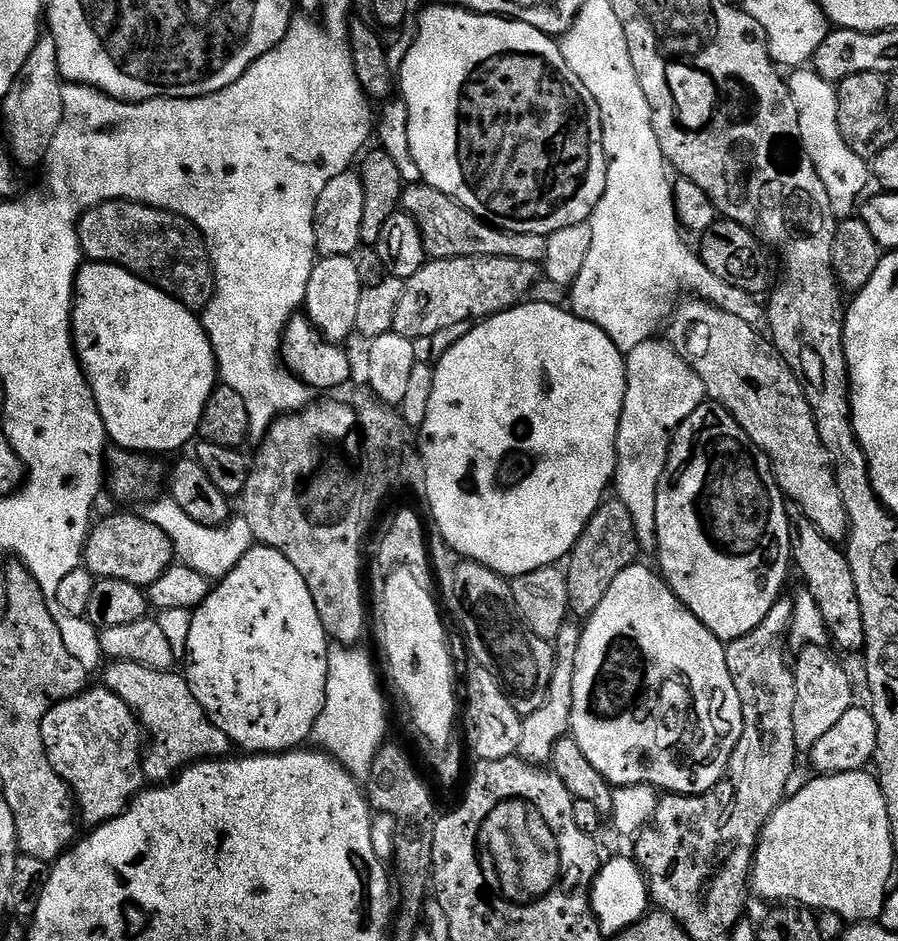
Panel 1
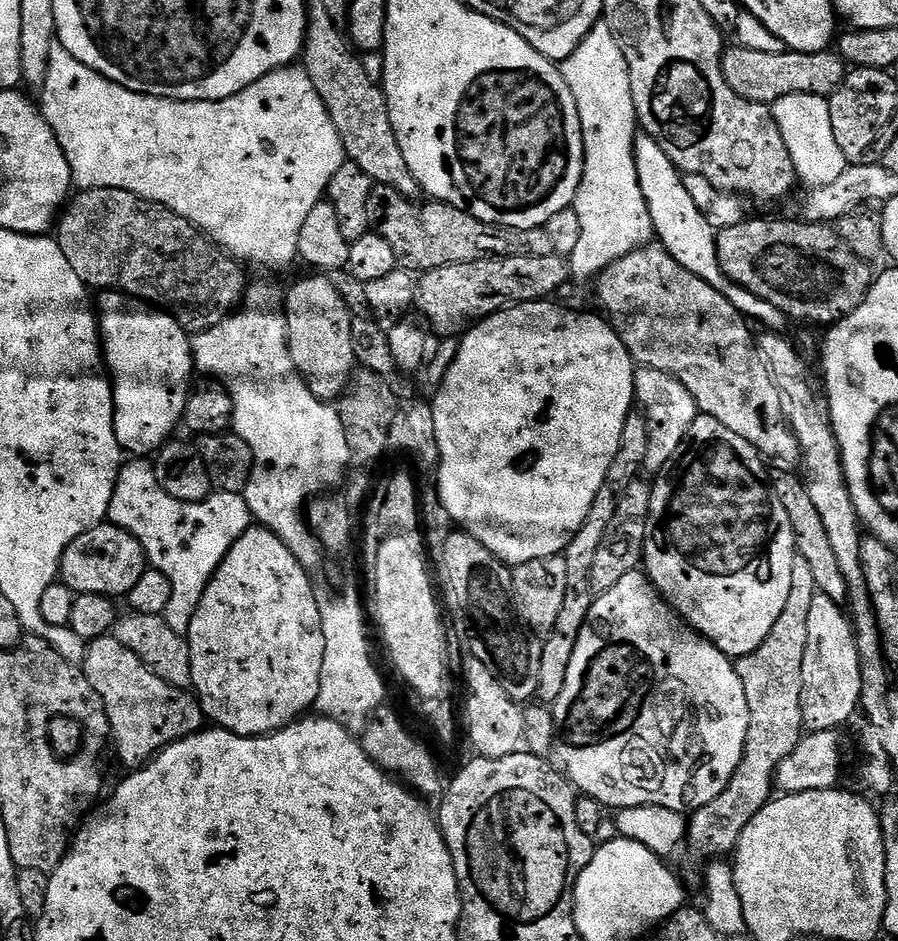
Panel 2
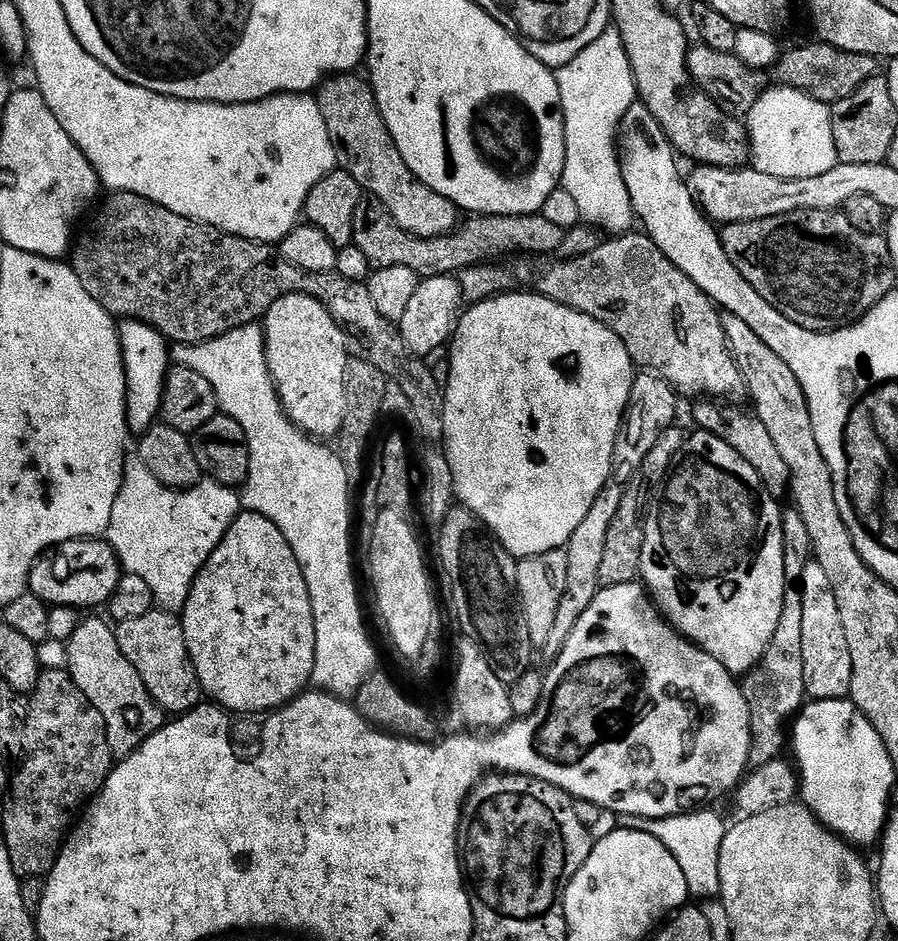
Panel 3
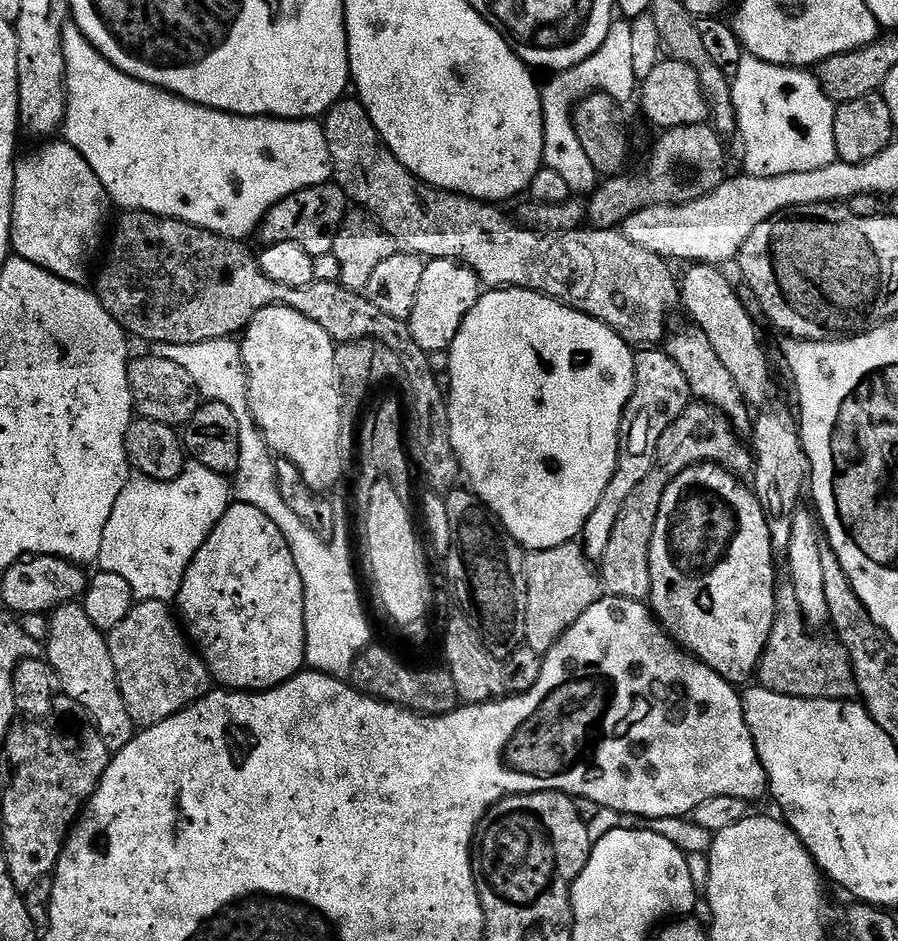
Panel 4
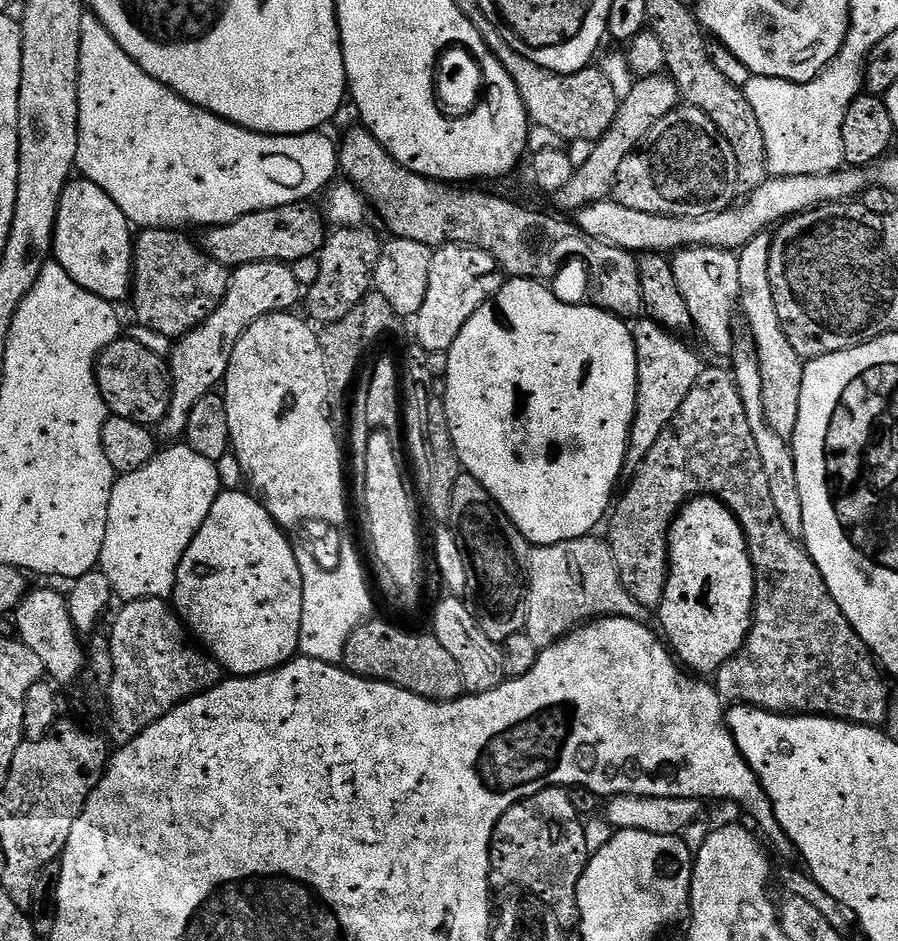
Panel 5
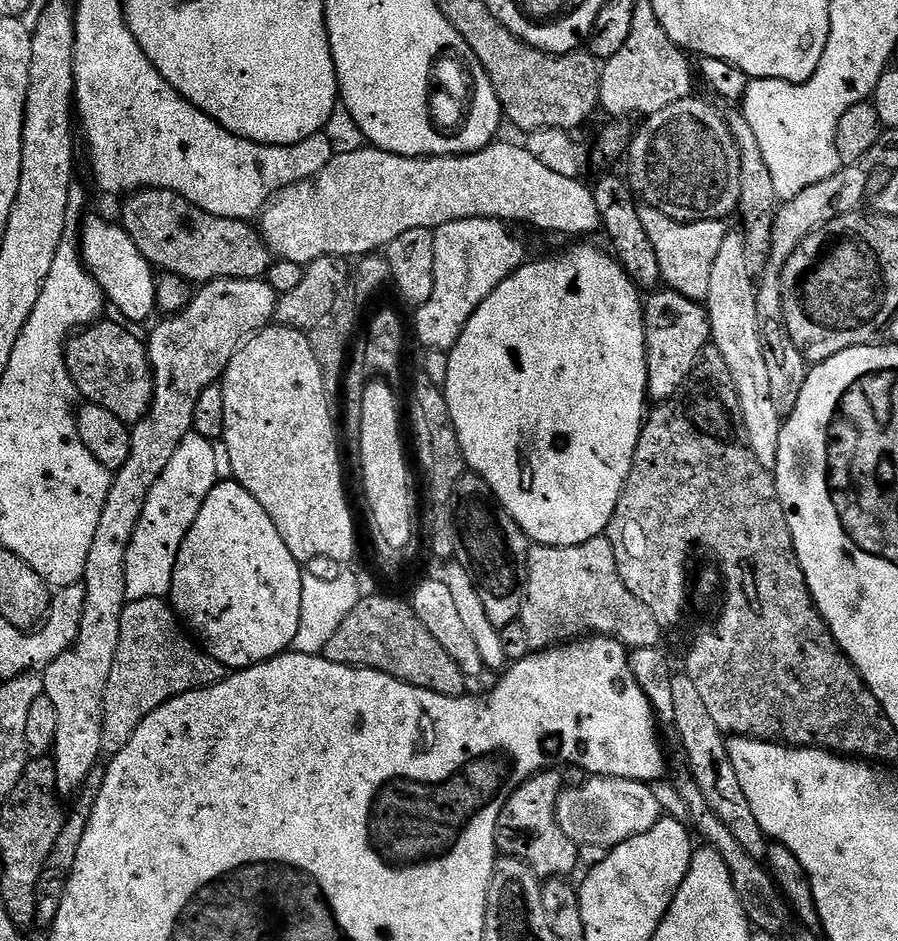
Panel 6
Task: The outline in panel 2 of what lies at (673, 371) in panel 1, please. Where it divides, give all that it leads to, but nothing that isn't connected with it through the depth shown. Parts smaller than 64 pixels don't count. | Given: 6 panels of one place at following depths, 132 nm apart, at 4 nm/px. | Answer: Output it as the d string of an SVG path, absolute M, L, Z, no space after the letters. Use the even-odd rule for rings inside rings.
M641 367L636 374L636 398L635 403L642 413L644 422L648 427L648 441L644 458L643 471L649 474L661 472L666 462L678 450L686 430L698 415L698 409L694 398L678 378L670 374L662 374L662 370Z

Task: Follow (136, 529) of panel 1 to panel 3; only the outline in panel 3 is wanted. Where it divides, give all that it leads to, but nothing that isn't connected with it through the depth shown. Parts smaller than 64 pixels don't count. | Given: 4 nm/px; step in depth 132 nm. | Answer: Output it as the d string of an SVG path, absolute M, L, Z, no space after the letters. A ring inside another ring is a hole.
M107 539L71 540L50 548L37 559L28 576L28 592L49 606L70 606L77 610L107 605L116 593L122 575L120 559Z

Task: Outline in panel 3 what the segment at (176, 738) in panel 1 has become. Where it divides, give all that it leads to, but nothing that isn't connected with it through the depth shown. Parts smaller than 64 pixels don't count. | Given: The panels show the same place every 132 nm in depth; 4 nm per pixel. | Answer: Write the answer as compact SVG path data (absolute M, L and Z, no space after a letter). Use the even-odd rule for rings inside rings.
M81 619L74 634L66 641L66 670L72 675L72 681L78 686L78 690L82 690L82 694L86 694L86 698L90 698L90 702L98 709L98 714L102 714L102 722L106 722L106 738L113 757L123 758L138 750L138 746L142 746L146 738L150 738L159 728L164 727L166 713L156 705L142 678L138 678L138 670L130 666L130 658L122 654L113 625L107 619L104 620Z

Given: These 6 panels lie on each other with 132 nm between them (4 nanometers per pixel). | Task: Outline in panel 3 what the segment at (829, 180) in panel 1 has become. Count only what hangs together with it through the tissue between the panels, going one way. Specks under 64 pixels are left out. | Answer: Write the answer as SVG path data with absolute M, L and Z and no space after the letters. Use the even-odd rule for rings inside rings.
M787 86L769 87L746 114L750 164L774 178L818 178L838 162L829 105Z

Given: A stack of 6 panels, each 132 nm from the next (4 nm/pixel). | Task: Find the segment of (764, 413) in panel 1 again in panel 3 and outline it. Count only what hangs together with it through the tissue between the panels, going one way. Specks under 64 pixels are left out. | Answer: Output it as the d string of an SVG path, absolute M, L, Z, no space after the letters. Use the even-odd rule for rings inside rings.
M646 234L634 235L613 235L601 242L598 250L590 250L590 254L582 254L573 260L556 258L560 260L541 263L544 265L536 272L535 291L614 330L614 334L622 338L622 346L626 346L633 365L640 370L655 372L672 385L681 397L739 401L739 396L745 395L746 385L744 375L740 373L740 367L736 365L728 346L721 309L713 304L706 293L698 290L698 286L694 286L694 282L690 282L690 278L686 278L686 274L682 274L682 270L678 270L678 266L674 266L666 254L662 254L662 250L658 250L652 239Z

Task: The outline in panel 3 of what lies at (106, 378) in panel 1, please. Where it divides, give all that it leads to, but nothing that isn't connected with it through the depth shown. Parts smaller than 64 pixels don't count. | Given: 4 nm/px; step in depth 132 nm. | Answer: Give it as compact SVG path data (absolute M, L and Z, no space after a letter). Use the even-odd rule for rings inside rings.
M137 320L123 321L119 329L128 383L128 426L133 433L143 434L157 423L160 416L164 386L170 371L170 363L168 364L170 344L161 332Z

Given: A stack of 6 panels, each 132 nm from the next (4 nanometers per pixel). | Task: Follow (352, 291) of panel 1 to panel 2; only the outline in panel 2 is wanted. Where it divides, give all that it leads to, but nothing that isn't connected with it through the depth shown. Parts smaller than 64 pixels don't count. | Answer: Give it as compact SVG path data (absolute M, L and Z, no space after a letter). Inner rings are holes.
M308 274L282 300L284 321L288 327L288 353L320 400L335 401L348 385L348 378L357 367L356 347L352 341L352 314L348 305L324 274Z

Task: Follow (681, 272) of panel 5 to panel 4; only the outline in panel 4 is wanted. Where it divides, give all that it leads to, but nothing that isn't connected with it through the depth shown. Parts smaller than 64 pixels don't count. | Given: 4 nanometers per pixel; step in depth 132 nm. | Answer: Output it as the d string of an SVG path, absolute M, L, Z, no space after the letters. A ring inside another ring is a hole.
M696 264L689 267L685 276L682 276L682 308L690 317L692 323L699 326L706 338L710 338L710 343L714 345L714 351L717 352L718 358L730 370L734 382L738 382L738 390L742 390L745 400L749 405L764 404L768 400L768 395L772 392L772 372L768 369L768 356L764 353L764 348L760 345L760 336L756 333L756 324L752 321L752 316L748 313L746 305L740 301L740 296L736 293L736 288L723 276L719 267L711 264Z

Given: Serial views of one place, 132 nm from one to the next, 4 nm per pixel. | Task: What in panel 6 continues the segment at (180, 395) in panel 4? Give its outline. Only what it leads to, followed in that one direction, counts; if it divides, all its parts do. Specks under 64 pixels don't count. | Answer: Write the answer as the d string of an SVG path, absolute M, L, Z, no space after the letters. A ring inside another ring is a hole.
M101 319L77 331L69 339L64 357L70 378L76 384L76 391L87 403L102 406L110 410L114 418L134 426L152 409L154 398L154 378L148 345L132 333L135 331L131 327L123 323L115 324L108 319Z

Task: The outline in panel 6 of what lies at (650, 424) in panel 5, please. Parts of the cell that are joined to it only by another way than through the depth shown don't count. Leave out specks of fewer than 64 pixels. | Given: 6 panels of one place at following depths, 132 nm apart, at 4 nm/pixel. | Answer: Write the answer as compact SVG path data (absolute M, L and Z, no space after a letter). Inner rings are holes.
M656 290L644 300L644 337L648 400L663 402L675 398L712 339L708 309L701 301L691 300L671 290Z

